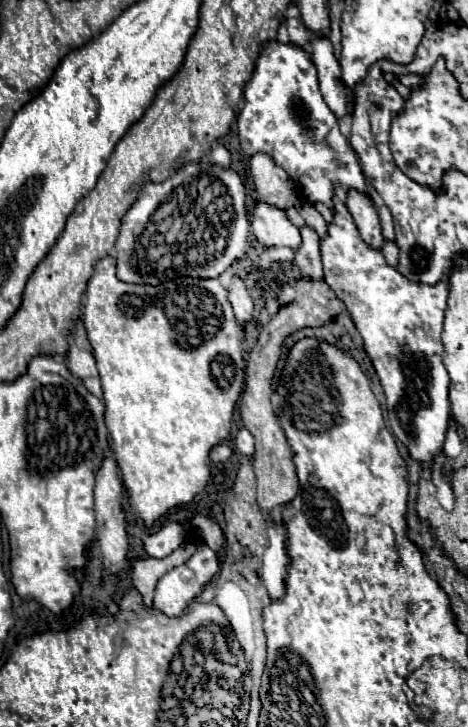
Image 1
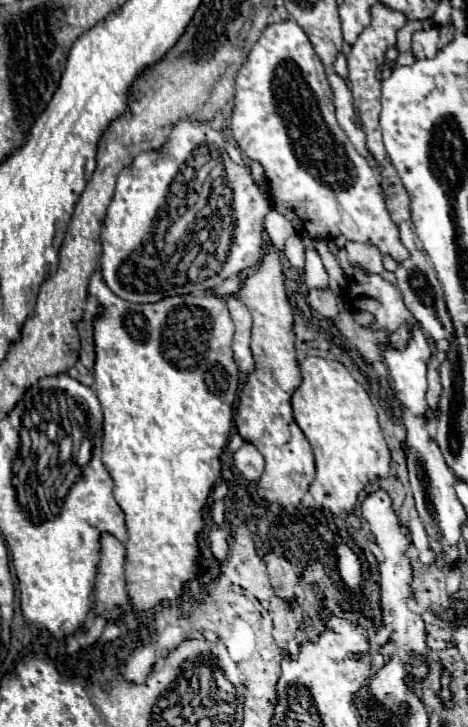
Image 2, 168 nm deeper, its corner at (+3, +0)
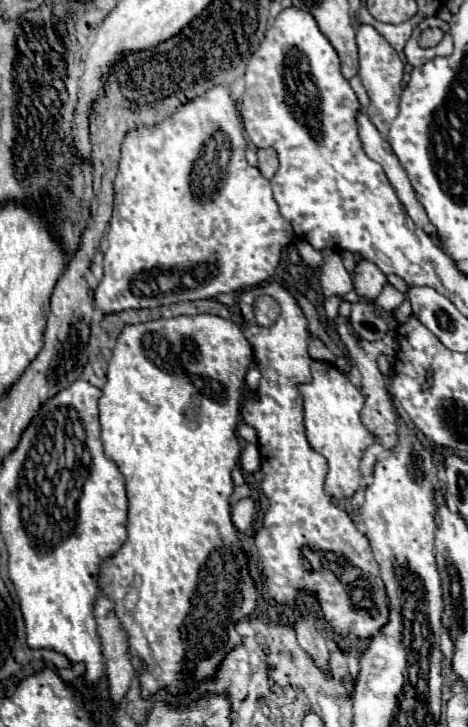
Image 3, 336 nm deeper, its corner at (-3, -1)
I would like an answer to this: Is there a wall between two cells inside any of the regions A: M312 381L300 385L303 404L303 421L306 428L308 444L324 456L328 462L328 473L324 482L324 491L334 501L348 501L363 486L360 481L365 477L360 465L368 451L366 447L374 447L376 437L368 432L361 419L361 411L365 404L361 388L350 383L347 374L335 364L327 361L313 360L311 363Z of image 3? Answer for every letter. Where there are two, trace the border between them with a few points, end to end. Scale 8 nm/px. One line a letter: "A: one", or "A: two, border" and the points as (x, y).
A: one

